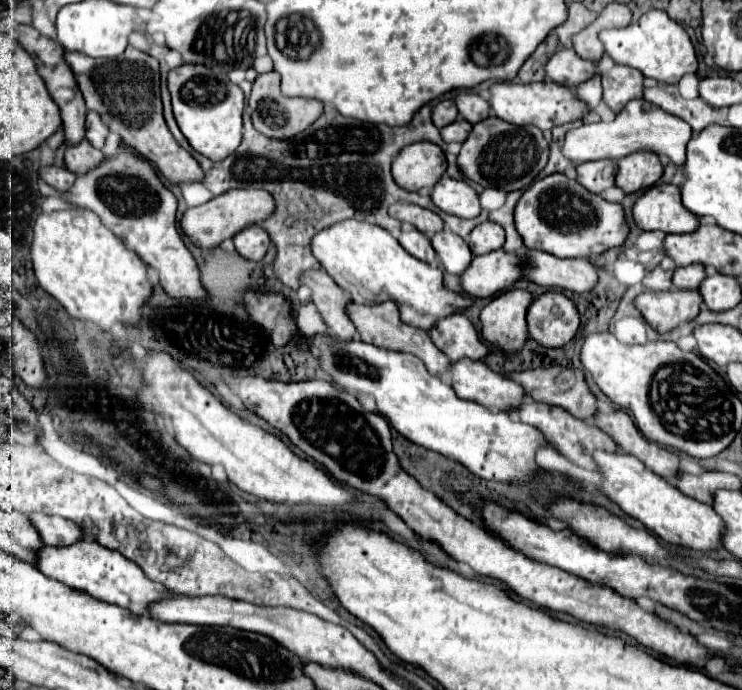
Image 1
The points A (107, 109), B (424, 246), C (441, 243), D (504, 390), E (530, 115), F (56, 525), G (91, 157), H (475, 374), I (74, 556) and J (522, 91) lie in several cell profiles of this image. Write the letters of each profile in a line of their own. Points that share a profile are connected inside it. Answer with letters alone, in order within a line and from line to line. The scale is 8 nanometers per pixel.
A
B
C
D H
E J
F
G
I

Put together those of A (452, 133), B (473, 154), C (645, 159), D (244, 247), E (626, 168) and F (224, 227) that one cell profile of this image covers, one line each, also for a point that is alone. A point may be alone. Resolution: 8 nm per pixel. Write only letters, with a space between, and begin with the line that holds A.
A
B
C E
D
F

